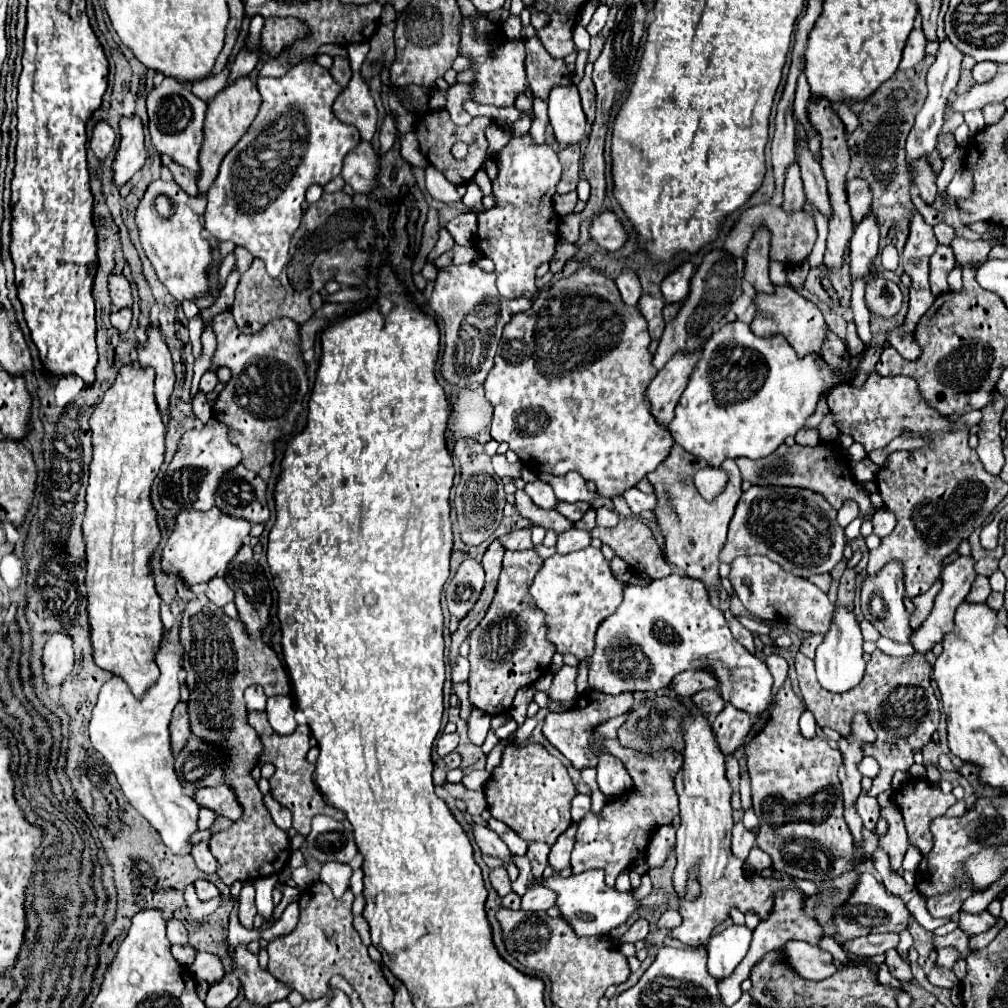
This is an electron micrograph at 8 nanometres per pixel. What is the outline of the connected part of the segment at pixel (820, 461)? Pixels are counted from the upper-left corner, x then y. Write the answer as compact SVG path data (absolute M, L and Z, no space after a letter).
M824 441L816 447L780 445L780 449L776 449L776 453L760 459L760 461L738 457L736 465L742 473L742 479L750 481L752 485L778 485L778 487L810 489L814 493L820 493L834 509L840 509L846 499L852 499L859 504L859 516L862 516L865 520L871 520L877 511L872 505L869 495L858 489L856 479L852 475L850 459L846 455L846 449L842 449L836 441L832 441L832 443Z

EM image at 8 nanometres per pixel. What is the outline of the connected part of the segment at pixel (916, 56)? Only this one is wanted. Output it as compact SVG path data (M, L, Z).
M912 29L904 47L904 57L900 61L900 69L916 67L926 55L926 35L922 29Z

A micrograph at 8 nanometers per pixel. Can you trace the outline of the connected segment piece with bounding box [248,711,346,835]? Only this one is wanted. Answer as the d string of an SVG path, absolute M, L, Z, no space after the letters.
M252 711L248 715L248 723L254 727L254 731L258 733L258 737L260 737L262 745L264 745L264 753L262 753L260 761L262 763L268 761L268 763L272 763L276 767L276 773L270 777L270 793L278 803L282 803L284 807L288 807L292 811L292 815L294 815L292 827L300 835L308 835L314 815L328 815L328 817L344 821L346 813L332 807L332 805L328 805L328 803L324 803L318 787L312 781L312 773L314 773L316 767L312 763L308 763L308 759L306 759L306 753L310 749L310 745L308 745L308 731L310 731L308 725L298 725L298 729L292 735L278 735L268 725L266 713L260 713L260 711Z

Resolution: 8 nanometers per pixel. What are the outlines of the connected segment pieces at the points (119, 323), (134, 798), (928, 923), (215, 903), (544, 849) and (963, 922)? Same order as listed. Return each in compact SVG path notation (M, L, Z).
M124 307L124 309L116 311L116 313L110 313L110 323L112 323L112 327L116 327L120 333L126 333L126 331L128 331L130 321L132 321L132 309L128 309L128 307Z
M164 645L160 647L156 655L160 681L152 689L148 689L148 693L140 701L130 697L128 687L124 685L124 681L120 681L120 677L112 677L102 685L90 721L90 739L94 749L104 755L130 805L158 831L162 841L174 853L188 849L190 835L198 831L198 805L196 801L192 801L192 797L184 795L182 785L176 777L168 733L168 721L176 703L180 701L178 659L180 657L170 653Z
M916 895L912 901L908 901L906 907L908 907L910 915L912 915L924 929L928 929L928 931L934 931L936 927L940 927L950 921L950 919L947 918L934 919L934 917L928 913L928 909L926 909L926 899L924 899L924 897L920 899L918 895Z
M188 885L186 887L186 893L184 893L184 899L186 899L186 905L188 905L188 911L190 911L190 917L200 921L204 919L208 913L214 913L218 907L223 903L223 898L220 895L208 902L202 902L196 897L196 889L194 885Z
M530 843L528 845L526 855L532 863L532 875L534 877L542 877L542 871L548 865L548 853L550 853L550 847L546 843Z
M984 911L984 913L980 913L980 915L962 913L958 927L964 929L966 935L972 935L972 937L974 937L974 935L978 935L978 933L982 933L982 931L992 929L996 923L998 923L998 919L992 917L988 911Z

